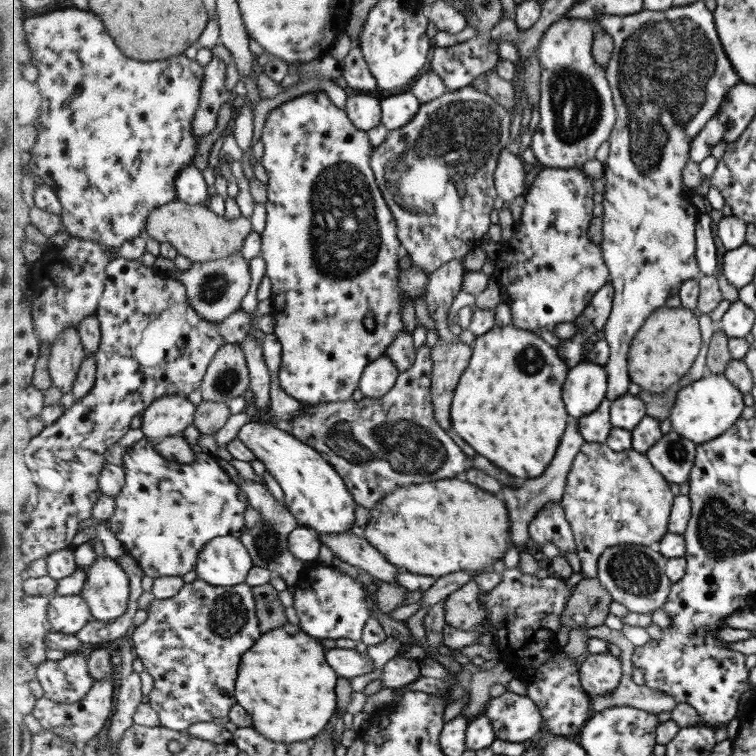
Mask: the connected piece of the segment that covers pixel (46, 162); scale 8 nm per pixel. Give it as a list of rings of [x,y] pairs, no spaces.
[[[76,7],[51,9],[49,12],[28,14],[24,21],[24,37],[19,40],[23,46],[32,52],[31,74],[35,77],[41,95],[43,95],[43,108],[41,116],[37,118],[33,129],[29,132],[27,141],[27,176],[29,182],[42,183],[58,193],[63,210],[61,219],[63,227],[71,236],[95,240],[109,247],[120,248],[127,241],[135,237],[145,235],[147,220],[151,212],[164,205],[178,200],[177,182],[179,173],[183,168],[191,166],[199,139],[194,134],[195,115],[198,114],[199,103],[203,96],[203,79],[206,78],[206,68],[196,59],[191,60],[185,54],[168,60],[141,61],[127,58],[115,44],[115,40],[109,36],[105,24],[91,14],[89,10]]]

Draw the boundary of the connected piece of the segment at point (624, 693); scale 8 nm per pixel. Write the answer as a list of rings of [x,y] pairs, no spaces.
[[[623,676],[619,688],[609,696],[591,695],[593,712],[601,712],[609,707],[632,706],[659,714],[672,712],[678,703],[677,699],[666,692],[656,691],[645,684],[635,684],[631,676]]]

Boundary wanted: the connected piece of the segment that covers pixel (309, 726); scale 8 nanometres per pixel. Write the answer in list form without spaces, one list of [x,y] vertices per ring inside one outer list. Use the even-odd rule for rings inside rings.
[[[287,622],[281,628],[262,633],[262,638],[243,656],[239,669],[236,698],[253,718],[253,727],[259,734],[273,742],[310,742],[324,732],[325,726],[334,720],[338,708],[338,673],[327,662],[327,648],[317,638],[305,632],[300,625]]]

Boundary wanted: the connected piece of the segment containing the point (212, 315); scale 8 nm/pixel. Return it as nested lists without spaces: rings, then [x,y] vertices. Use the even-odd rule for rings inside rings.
[[[244,254],[229,256],[211,262],[195,262],[191,268],[180,271],[175,267],[175,260],[158,255],[156,264],[160,270],[167,271],[167,275],[183,281],[187,287],[191,306],[197,310],[203,320],[223,327],[223,322],[235,312],[242,310],[243,299],[251,290],[252,276],[249,259]]]

